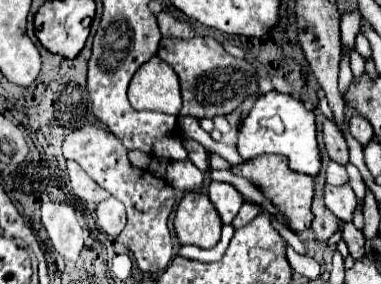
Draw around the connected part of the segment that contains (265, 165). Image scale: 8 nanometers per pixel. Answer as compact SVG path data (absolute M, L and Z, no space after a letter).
M280 154L258 156L258 158L248 160L246 164L234 166L232 172L254 184L260 184L264 196L268 196L272 200L272 204L288 218L288 224L294 232L304 232L312 226L314 214L310 210L310 204L312 204L312 196L314 196L314 182L310 176L290 170L290 166L286 166L286 158L282 158Z

